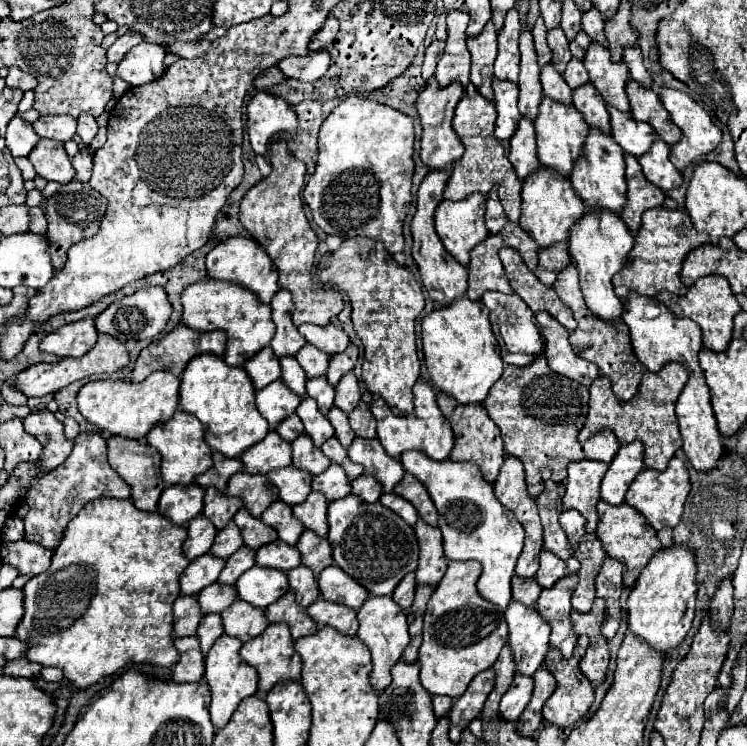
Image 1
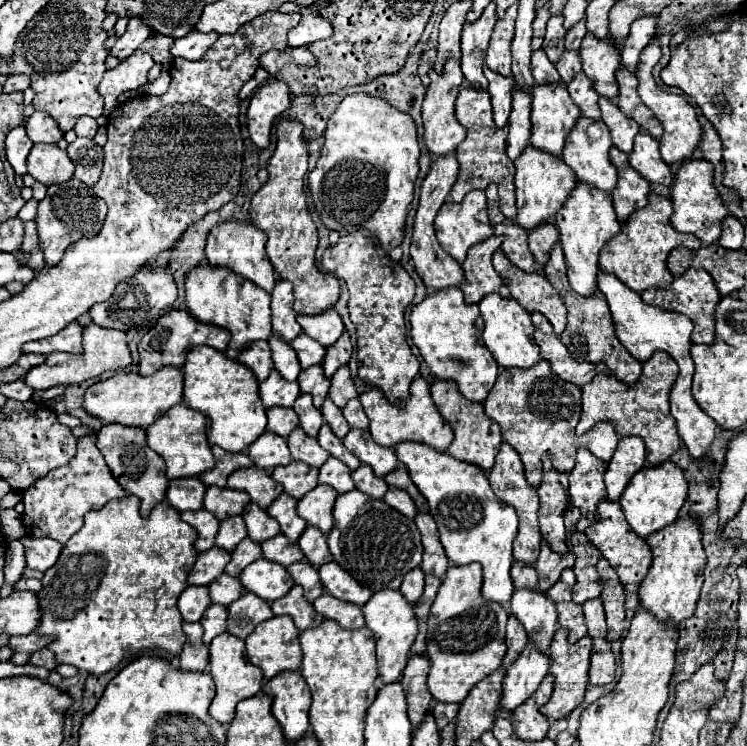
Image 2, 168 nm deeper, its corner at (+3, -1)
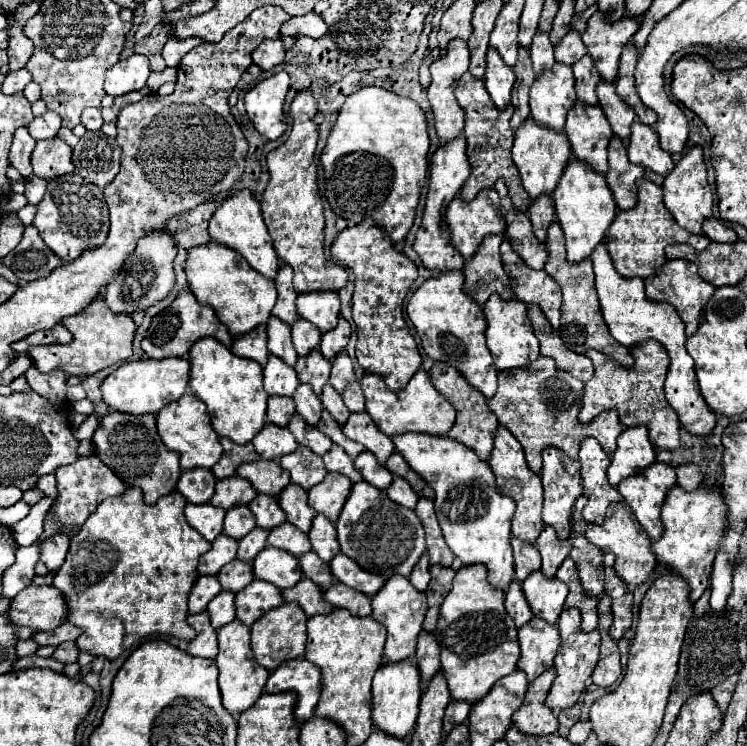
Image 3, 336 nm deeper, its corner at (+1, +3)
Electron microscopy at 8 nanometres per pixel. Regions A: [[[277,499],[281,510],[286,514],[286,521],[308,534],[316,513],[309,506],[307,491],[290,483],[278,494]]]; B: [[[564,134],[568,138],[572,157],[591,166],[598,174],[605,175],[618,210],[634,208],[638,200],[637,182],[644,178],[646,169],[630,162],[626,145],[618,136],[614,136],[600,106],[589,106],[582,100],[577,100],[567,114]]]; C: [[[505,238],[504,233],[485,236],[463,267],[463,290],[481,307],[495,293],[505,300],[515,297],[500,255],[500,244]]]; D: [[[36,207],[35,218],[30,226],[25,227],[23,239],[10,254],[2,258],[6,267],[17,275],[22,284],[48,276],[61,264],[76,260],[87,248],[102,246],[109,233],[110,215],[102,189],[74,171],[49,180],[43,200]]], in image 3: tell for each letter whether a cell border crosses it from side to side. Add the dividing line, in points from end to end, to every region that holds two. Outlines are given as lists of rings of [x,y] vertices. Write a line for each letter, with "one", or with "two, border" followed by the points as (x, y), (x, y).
A: one
B: two, border (613, 136), (607, 144), (608, 169), (603, 174)
C: one
D: two, border (32, 223), (44, 243), (64, 262)

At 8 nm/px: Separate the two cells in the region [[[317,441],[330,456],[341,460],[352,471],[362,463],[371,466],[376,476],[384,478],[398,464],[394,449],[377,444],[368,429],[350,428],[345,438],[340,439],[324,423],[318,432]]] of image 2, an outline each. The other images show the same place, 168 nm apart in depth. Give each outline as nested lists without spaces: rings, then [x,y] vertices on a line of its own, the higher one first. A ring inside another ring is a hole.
[[[324,423],[317,436],[317,441],[323,447],[324,450],[327,450],[327,453],[330,456],[333,456],[354,471],[361,465],[359,458],[355,457],[355,454],[351,454],[343,445],[342,439],[336,437],[335,433],[332,433],[331,427]]]
[[[350,428],[342,442],[348,452],[355,454],[362,464],[371,466],[375,475],[381,478],[395,470],[398,464],[394,449],[377,444],[368,429]]]

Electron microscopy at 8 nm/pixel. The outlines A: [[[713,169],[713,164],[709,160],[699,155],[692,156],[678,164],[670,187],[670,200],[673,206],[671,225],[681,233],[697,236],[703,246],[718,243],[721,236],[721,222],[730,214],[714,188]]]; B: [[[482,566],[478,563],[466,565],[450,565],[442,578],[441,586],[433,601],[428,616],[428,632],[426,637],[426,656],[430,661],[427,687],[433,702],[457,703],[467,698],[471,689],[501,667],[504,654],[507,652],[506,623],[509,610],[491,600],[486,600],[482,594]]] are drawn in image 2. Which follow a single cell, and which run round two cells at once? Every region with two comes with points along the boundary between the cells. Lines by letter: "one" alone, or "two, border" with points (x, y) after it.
A: one
B: one

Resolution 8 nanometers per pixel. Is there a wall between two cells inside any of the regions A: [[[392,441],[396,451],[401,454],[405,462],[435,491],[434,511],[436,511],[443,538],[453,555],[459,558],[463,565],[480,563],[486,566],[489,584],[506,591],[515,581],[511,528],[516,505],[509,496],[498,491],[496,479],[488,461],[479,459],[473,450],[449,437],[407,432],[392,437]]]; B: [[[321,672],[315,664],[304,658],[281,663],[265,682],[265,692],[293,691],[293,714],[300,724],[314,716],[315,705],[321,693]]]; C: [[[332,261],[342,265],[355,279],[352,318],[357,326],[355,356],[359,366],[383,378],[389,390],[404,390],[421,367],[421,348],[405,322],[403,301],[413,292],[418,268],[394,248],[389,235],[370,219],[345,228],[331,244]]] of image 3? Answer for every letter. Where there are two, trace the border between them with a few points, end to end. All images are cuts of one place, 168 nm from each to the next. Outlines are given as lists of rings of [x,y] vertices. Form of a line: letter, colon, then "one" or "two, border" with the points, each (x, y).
A: one
B: one
C: one

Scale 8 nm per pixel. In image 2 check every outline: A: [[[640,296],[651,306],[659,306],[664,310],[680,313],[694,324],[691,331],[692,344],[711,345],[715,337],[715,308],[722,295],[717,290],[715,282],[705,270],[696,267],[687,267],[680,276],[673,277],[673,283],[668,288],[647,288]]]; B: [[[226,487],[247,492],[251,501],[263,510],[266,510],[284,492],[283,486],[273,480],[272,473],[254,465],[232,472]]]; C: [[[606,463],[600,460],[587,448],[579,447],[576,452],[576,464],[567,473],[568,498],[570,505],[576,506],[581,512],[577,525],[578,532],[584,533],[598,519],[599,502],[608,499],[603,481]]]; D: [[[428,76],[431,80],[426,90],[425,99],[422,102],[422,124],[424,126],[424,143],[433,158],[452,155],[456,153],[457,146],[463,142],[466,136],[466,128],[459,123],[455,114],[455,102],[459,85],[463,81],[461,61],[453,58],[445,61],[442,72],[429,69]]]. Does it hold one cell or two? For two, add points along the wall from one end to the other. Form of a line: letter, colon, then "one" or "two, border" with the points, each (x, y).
A: one
B: one
C: one
D: one

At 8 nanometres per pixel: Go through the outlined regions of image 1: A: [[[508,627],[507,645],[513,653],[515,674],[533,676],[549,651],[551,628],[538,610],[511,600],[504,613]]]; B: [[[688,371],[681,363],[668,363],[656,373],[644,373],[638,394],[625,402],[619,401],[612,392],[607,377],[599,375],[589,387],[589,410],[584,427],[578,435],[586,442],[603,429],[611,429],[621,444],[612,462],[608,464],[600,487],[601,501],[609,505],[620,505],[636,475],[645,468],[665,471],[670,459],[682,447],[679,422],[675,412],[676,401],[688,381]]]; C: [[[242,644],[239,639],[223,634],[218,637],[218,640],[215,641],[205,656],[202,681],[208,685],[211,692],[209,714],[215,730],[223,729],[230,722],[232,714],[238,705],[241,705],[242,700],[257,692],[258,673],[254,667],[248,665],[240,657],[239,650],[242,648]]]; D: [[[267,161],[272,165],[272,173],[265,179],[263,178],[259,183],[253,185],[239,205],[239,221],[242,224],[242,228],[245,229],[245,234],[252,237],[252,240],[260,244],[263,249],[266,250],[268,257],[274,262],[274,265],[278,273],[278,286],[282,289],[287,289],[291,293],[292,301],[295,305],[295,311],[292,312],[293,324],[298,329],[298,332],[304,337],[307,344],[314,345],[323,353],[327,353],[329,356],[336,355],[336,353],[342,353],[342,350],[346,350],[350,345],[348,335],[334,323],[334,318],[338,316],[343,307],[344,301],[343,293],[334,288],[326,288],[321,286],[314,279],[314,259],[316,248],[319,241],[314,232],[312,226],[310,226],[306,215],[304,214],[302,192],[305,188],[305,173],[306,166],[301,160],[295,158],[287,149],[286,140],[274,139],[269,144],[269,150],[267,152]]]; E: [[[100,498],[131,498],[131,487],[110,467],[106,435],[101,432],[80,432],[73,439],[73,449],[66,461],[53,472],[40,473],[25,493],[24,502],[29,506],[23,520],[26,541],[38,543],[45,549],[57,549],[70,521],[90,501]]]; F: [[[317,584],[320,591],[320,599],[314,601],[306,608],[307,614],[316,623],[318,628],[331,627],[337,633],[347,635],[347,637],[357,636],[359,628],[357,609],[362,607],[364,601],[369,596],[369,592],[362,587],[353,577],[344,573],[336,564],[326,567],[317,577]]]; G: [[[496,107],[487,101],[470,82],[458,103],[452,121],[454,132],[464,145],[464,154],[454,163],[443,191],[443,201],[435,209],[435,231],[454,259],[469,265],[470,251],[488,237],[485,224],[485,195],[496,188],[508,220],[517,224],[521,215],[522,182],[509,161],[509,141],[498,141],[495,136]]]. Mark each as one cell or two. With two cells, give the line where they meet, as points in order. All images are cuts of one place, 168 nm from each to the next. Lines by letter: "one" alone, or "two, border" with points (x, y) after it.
A: one
B: two, border (621, 444), (637, 440), (644, 449), (643, 465), (645, 467)
C: one
D: two, border (333, 322), (331, 321), (323, 326), (305, 322), (296, 327)
E: one
F: two, border (320, 599), (344, 604), (356, 610)
G: two, border (484, 196), (480, 192), (472, 192), (458, 200), (443, 199)

